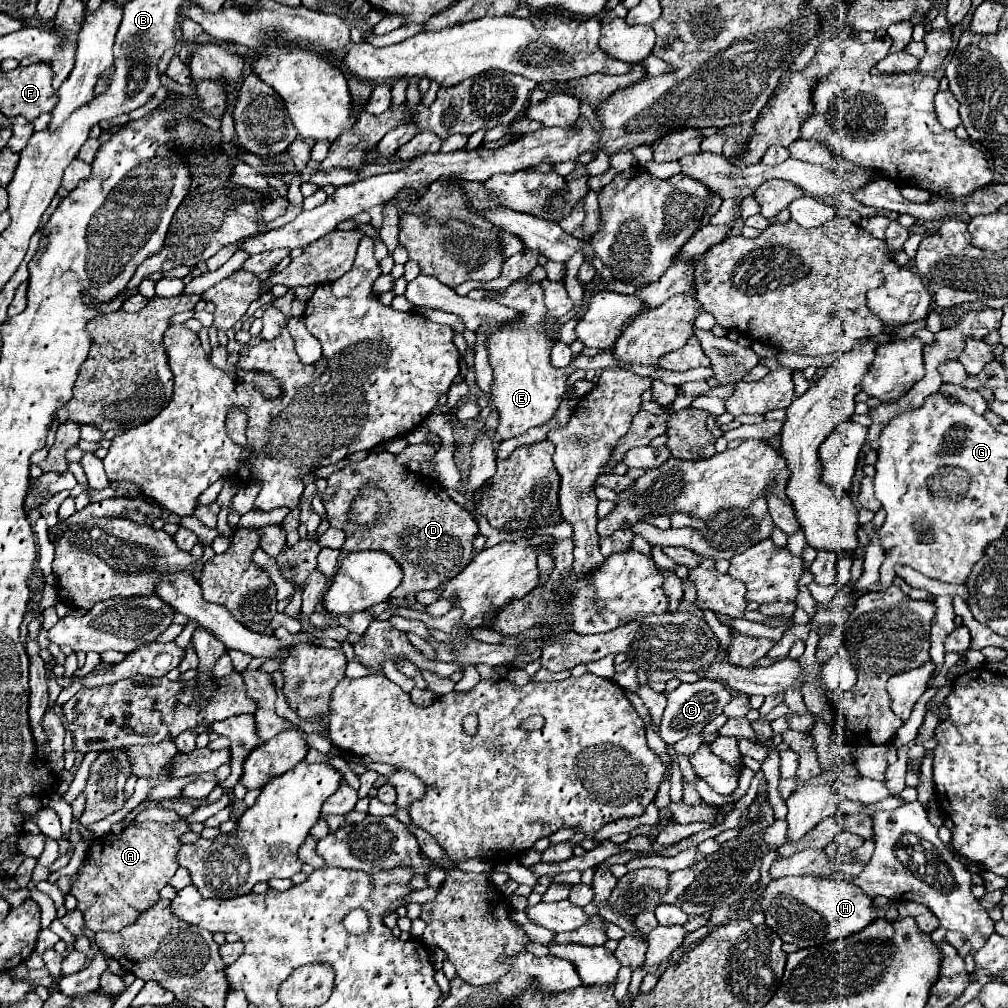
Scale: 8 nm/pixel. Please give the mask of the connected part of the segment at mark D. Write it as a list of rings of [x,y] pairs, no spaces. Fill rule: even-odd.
[[[389,451],[369,453],[363,461],[331,473],[327,477],[327,485],[337,487],[337,493],[325,501],[325,511],[329,515],[329,525],[345,531],[343,551],[353,553],[363,549],[381,549],[391,553],[403,567],[403,581],[391,593],[391,597],[403,599],[409,593],[435,589],[439,583],[453,579],[471,561],[473,539],[479,533],[473,515],[455,503],[439,483],[403,467],[397,461],[397,455]],[[369,479],[389,495],[393,509],[377,525],[361,527],[347,519],[347,511],[353,497],[357,497],[361,483]]]

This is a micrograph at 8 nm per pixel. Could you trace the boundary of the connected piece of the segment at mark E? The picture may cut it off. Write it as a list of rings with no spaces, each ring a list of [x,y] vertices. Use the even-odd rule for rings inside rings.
[[[529,277],[517,279],[507,289],[491,291],[495,297],[487,297],[491,301],[499,301],[505,307],[513,307],[519,311],[517,321],[507,321],[499,325],[483,323],[487,335],[487,353],[489,365],[493,367],[493,385],[489,391],[489,403],[499,413],[497,435],[501,439],[513,439],[521,433],[527,433],[531,427],[545,425],[557,413],[557,407],[567,391],[567,377],[579,369],[607,369],[615,367],[619,361],[609,351],[601,351],[595,357],[577,357],[571,361],[567,369],[555,369],[549,361],[553,337],[547,333],[547,307],[543,305],[543,289],[539,283],[529,283]]]

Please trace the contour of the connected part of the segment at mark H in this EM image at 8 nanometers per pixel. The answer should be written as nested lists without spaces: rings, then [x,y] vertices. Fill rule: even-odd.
[[[821,875],[775,879],[769,883],[759,899],[759,907],[765,913],[765,923],[785,943],[795,943],[797,947],[813,947],[849,937],[877,917],[897,917],[897,905],[893,905],[891,901],[885,903],[879,911],[871,909],[871,905],[873,901],[859,889],[859,885],[849,881],[835,881]]]

